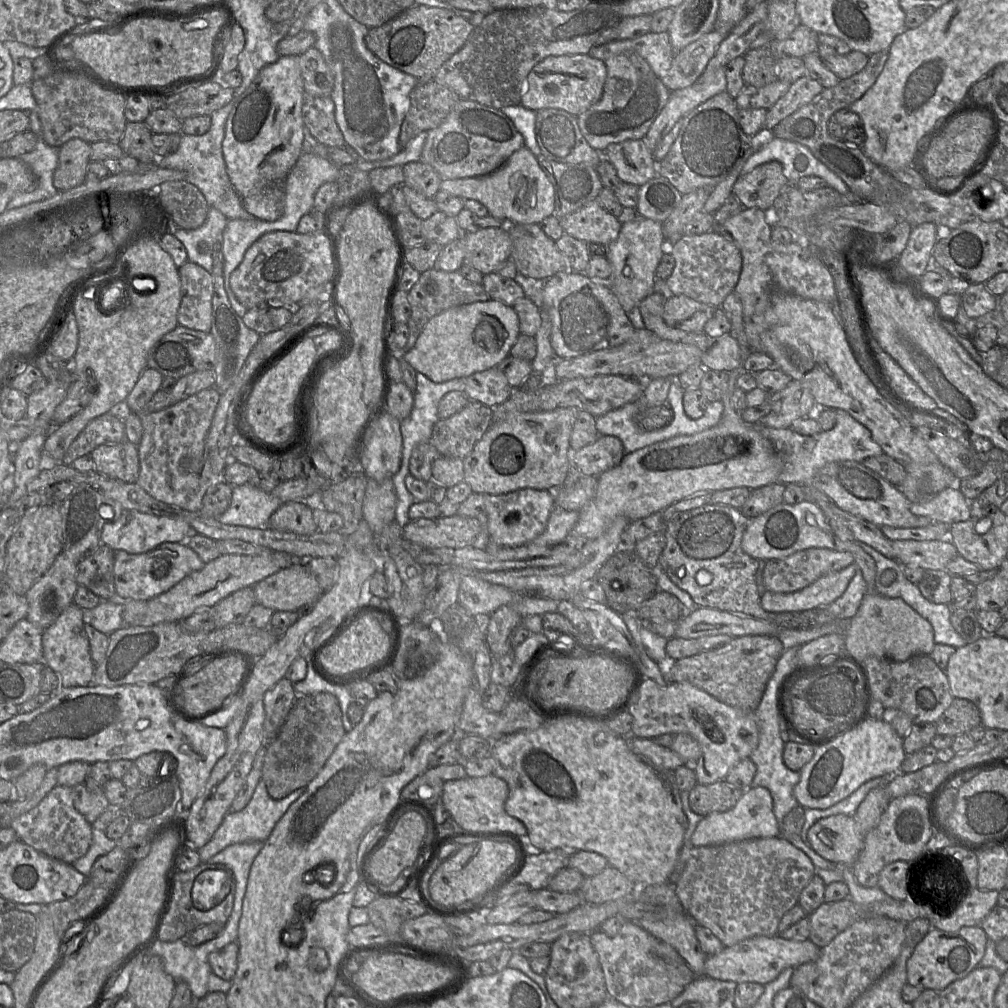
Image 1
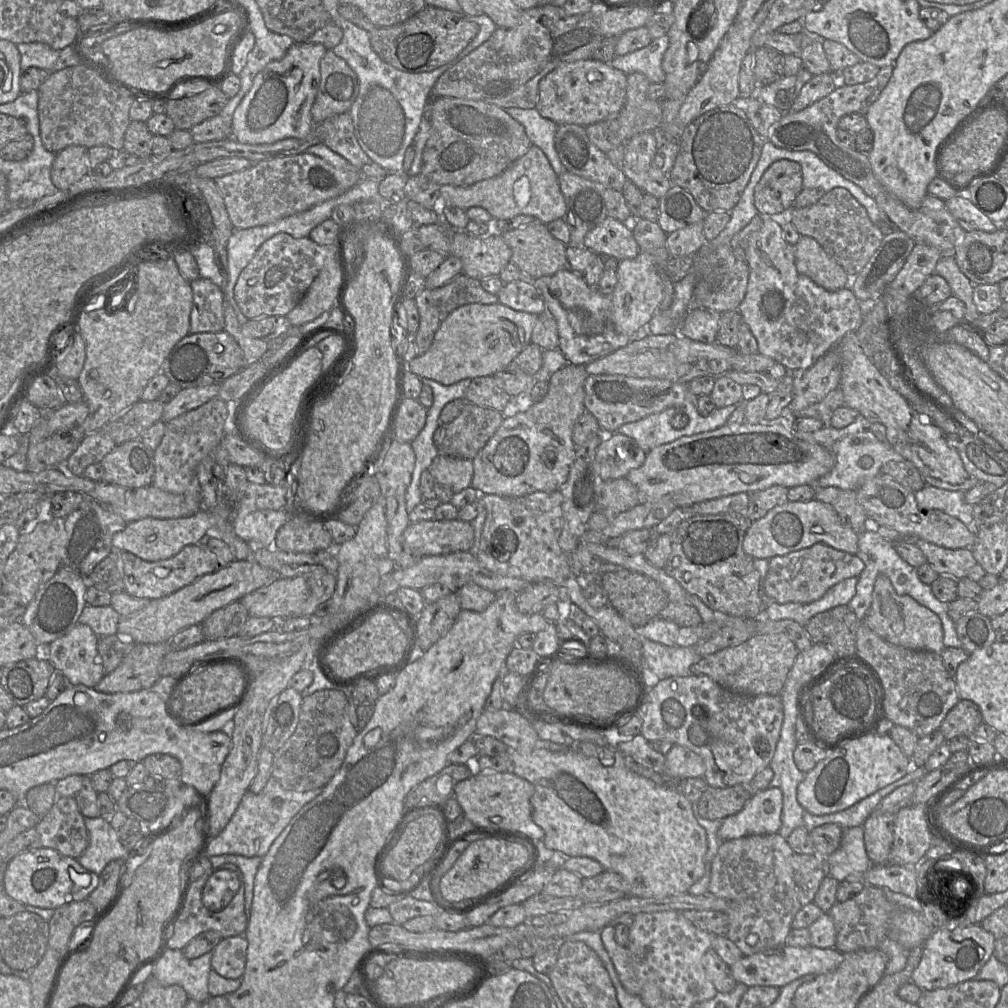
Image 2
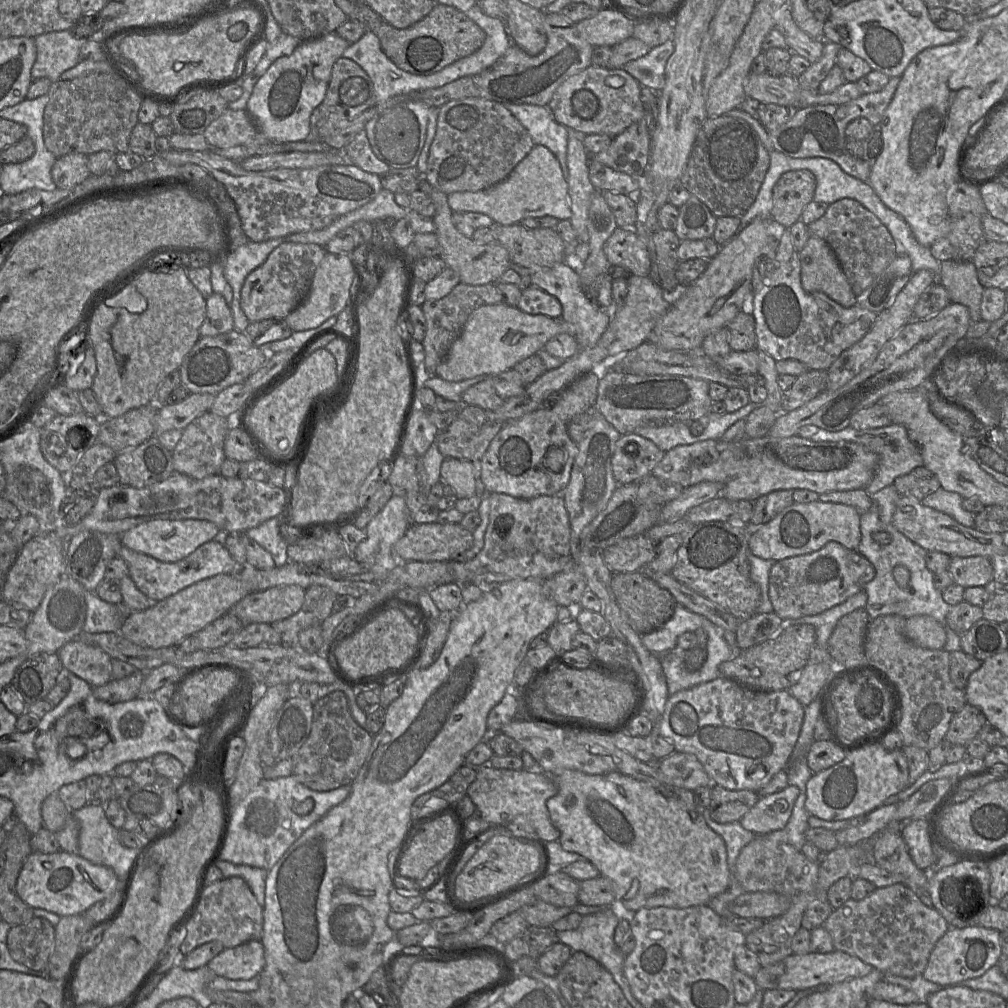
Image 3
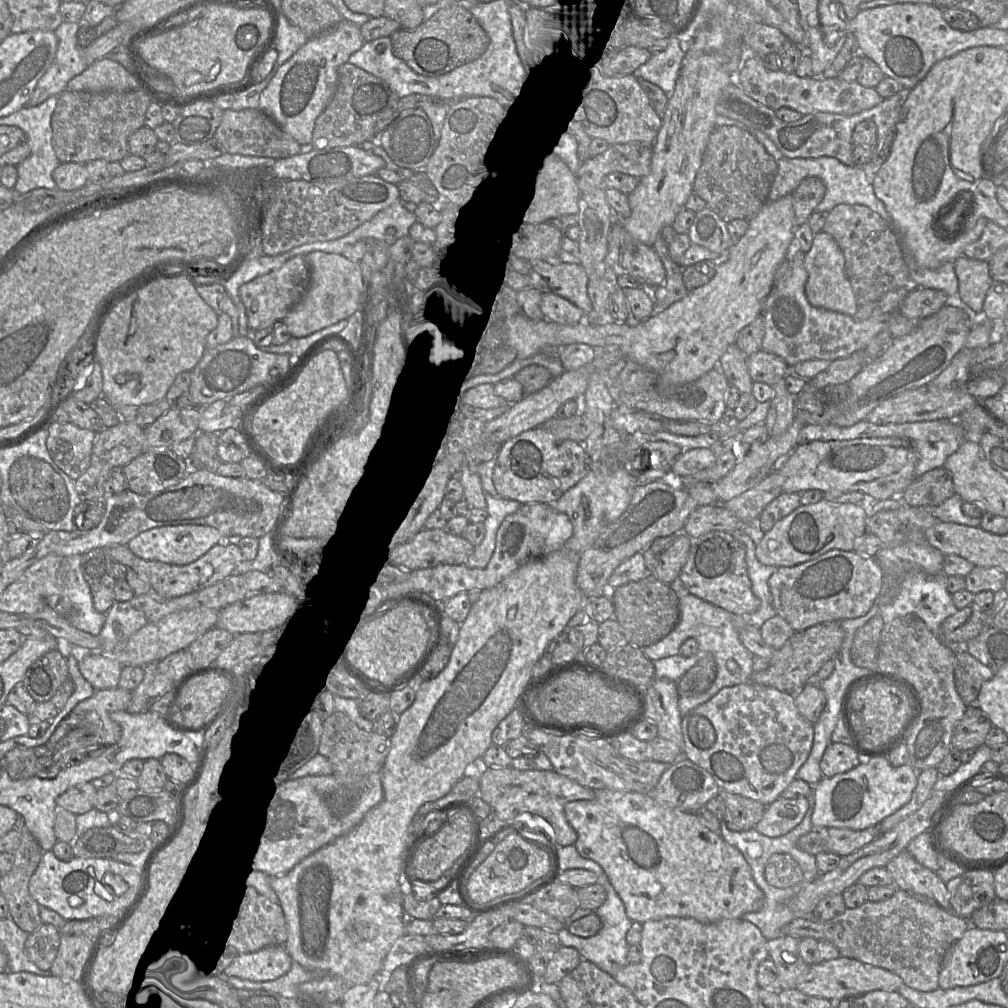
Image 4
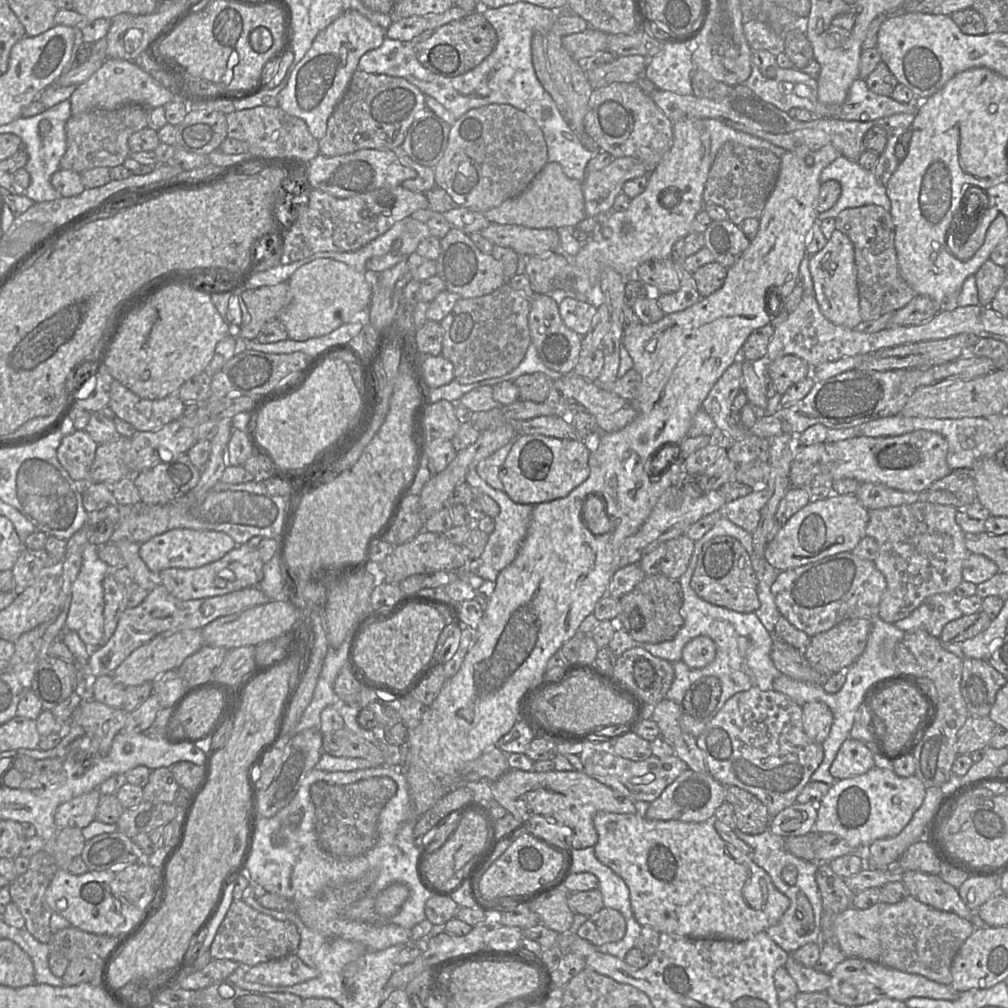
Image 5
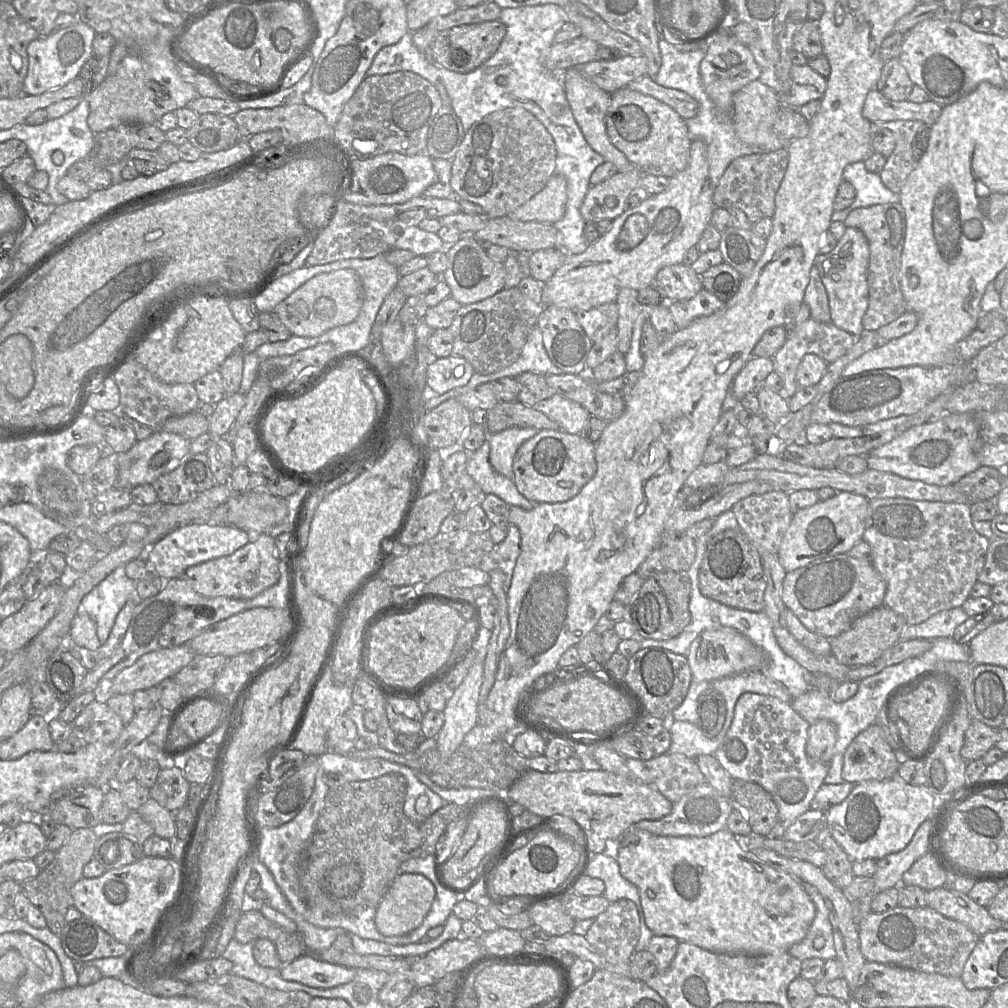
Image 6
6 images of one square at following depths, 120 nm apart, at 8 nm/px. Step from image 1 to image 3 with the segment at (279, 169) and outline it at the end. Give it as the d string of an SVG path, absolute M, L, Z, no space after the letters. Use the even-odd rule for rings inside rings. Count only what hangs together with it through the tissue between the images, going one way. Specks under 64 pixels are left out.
M336 32L301 41L288 56L274 61L254 86L246 110L271 141L297 142L311 133L310 117L325 98L334 63L351 44Z

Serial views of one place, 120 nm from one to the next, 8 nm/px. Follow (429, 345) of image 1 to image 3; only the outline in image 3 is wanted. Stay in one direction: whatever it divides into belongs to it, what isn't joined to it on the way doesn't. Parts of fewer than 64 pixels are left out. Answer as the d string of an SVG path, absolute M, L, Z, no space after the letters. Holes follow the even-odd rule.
M505 303L483 305L470 314L460 336L453 342L446 357L437 366L435 375L449 382L458 382L480 375L494 376L513 369L517 363L544 349L550 339L562 333L575 337L577 327L562 318L554 319L543 314L529 314Z

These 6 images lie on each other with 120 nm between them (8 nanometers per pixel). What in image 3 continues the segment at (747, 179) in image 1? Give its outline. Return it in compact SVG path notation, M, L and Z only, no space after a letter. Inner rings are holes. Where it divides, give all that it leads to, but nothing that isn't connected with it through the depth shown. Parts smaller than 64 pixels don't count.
M809 170L784 173L773 188L771 218L785 228L801 220L805 207L814 200L816 178Z

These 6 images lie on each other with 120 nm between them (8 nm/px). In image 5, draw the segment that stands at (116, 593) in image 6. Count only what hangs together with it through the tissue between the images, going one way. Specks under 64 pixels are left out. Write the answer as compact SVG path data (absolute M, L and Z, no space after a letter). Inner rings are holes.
M88 544L83 551L81 568L71 587L71 602L65 628L77 632L91 649L99 647L103 635L103 580L112 571L112 568L98 557L97 551L98 546L95 544Z

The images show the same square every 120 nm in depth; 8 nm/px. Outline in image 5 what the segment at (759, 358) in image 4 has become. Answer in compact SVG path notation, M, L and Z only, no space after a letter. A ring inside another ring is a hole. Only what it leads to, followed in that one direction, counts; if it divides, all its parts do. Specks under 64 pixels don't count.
M785 355L766 361L765 372L772 379L776 394L783 394L793 384L810 376L812 368L797 356Z

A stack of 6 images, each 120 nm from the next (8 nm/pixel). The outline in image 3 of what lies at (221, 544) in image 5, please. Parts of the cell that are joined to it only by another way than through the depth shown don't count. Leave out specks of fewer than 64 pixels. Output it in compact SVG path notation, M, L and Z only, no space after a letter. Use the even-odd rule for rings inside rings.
M199 519L151 520L137 525L120 535L121 544L162 562L177 562L191 554L199 546L214 540L219 527Z

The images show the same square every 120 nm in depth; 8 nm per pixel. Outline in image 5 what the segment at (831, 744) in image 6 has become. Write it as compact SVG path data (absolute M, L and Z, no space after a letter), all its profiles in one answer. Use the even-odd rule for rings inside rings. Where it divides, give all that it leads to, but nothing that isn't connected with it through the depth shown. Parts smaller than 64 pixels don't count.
M822 701L807 702L801 708L805 734L814 742L822 744L828 737L833 723L831 709Z

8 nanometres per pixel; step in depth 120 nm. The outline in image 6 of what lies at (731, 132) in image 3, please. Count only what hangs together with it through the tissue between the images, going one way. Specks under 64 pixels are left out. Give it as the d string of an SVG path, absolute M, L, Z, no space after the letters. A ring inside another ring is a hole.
M786 148L736 158L714 189L715 207L741 210L752 224L762 219L772 219L775 213L775 196L785 176L788 163L789 153Z

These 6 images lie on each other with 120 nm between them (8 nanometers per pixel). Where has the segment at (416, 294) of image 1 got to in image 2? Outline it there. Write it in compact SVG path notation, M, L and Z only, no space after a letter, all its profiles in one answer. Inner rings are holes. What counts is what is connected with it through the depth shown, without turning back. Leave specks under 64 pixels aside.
M464 273L455 277L449 283L434 289L425 288L419 295L415 297L420 323L419 328L415 334L415 343L417 355L423 355L431 346L434 335L441 323L448 317L448 315L455 309L467 304L495 304L499 303L496 295L487 292L482 288L480 280L473 279Z

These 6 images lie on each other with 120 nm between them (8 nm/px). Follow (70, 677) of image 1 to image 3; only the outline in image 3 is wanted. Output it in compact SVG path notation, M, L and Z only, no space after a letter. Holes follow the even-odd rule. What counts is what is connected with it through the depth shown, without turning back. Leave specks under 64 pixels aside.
M73 639L57 654L64 669L85 680L92 688L108 683L112 658L98 647Z

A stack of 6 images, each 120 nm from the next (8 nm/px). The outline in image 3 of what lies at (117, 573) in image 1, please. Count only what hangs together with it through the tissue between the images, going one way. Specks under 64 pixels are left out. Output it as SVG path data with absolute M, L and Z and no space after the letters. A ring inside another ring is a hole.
M214 540L199 546L187 557L177 562L162 562L143 553L133 551L123 546L122 544L121 548L118 551L118 557L120 557L126 562L128 567L128 575L131 577L136 587L152 601L164 600L201 580L219 574L236 573L239 567L239 565L232 558L225 546Z

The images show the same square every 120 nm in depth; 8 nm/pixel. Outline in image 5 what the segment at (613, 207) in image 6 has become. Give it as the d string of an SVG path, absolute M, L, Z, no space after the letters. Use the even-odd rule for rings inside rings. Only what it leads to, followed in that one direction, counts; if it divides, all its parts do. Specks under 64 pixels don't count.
M618 157L601 170L587 173L582 181L587 217L603 217L612 211L616 197L628 180L648 175L643 163L633 157Z

